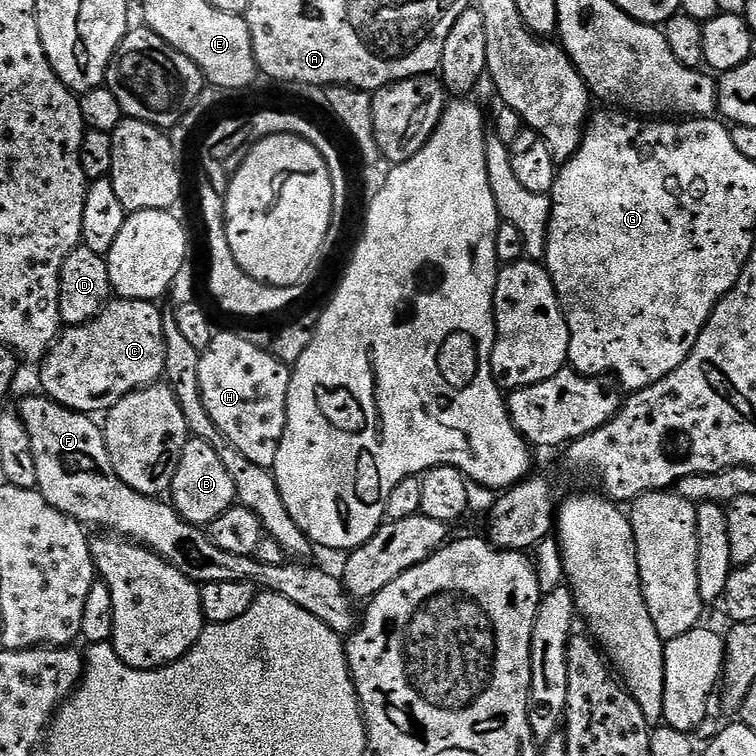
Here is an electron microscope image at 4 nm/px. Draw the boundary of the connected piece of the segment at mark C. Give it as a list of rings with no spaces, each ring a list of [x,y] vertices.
[[[113,298],[90,322],[73,328],[65,327],[39,365],[40,384],[45,388],[41,389],[63,408],[73,408],[85,414],[104,414],[119,400],[126,398],[126,394],[157,383],[165,375],[168,363],[164,337],[165,313],[159,312],[156,307],[150,300]]]

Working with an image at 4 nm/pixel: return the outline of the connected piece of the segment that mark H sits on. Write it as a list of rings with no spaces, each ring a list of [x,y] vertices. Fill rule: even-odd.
[[[220,332],[213,335],[210,346],[200,353],[200,366],[198,368],[198,386],[202,390],[202,402],[206,406],[206,414],[214,418],[214,426],[230,438],[238,450],[254,466],[262,466],[272,469],[278,458],[278,446],[282,442],[282,434],[286,430],[286,402],[290,394],[290,378],[292,369],[283,364],[269,349],[259,349],[253,343],[248,342],[244,334],[239,332]]]

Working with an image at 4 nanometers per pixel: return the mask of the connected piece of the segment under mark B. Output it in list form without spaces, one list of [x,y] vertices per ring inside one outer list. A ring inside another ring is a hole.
[[[195,438],[186,442],[182,458],[178,462],[178,470],[174,470],[170,503],[186,522],[197,526],[211,526],[219,516],[226,514],[226,510],[237,503],[234,478],[230,478],[230,470],[222,466],[222,458],[218,458],[218,450],[214,450],[210,442]]]

